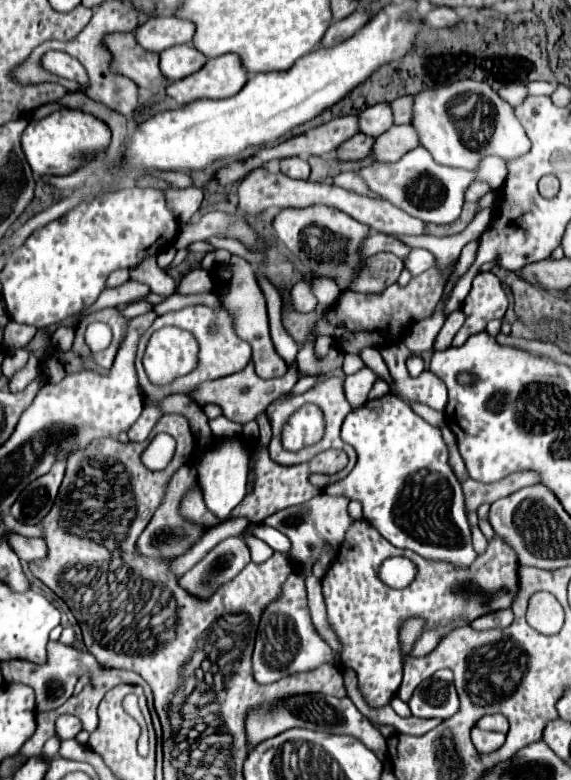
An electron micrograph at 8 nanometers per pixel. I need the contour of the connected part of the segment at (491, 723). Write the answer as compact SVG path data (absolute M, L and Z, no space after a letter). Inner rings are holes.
M487 714L477 722L477 726L485 728L485 730L497 730L497 732L505 734L507 728L509 728L509 722L507 722L507 718L503 714Z

